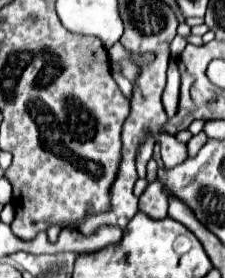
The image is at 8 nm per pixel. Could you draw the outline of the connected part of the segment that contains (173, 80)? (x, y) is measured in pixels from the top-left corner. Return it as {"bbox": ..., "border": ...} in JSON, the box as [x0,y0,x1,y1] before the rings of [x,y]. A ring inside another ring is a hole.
{"bbox":[162,57,181,117],"border":[[[172,57],[168,63],[168,83],[166,89],[162,93],[162,105],[164,111],[168,113],[168,117],[172,117],[176,113],[176,103],[179,103],[181,77],[176,63],[176,59]]]}

